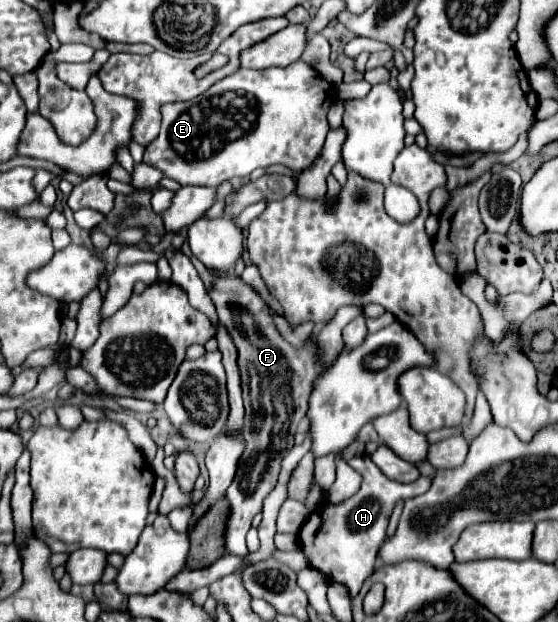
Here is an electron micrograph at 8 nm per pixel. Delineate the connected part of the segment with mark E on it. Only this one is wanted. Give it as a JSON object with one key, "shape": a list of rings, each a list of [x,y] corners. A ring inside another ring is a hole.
{"shape":[[[295,61],[289,67],[269,67],[263,71],[239,69],[237,73],[221,79],[201,97],[183,103],[165,103],[161,107],[161,133],[145,147],[143,163],[157,167],[165,177],[193,187],[219,187],[223,181],[247,177],[257,167],[285,165],[293,171],[307,169],[325,143],[329,133],[327,111],[333,105],[335,87],[327,83],[311,65]]]}

